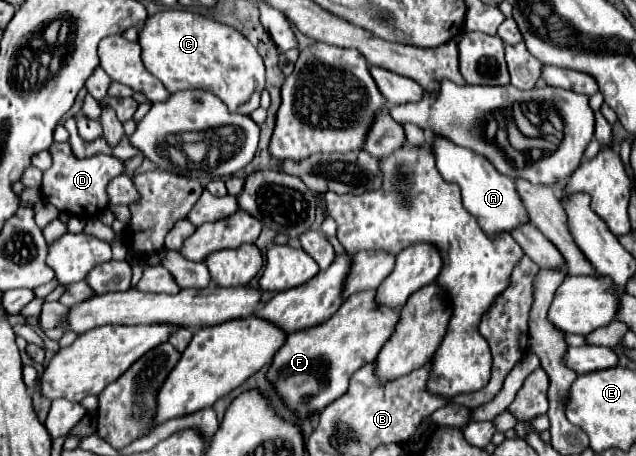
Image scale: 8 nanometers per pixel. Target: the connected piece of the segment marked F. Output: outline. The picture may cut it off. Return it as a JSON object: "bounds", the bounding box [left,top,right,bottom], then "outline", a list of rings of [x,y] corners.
{"bounds":[268,289,400,417],"outline":[[[376,289],[352,293],[328,321],[288,335],[284,347],[270,365],[268,379],[298,417],[322,411],[324,405],[348,391],[352,373],[376,359],[382,345],[394,333],[398,319],[400,313],[396,309],[376,301]]]}

